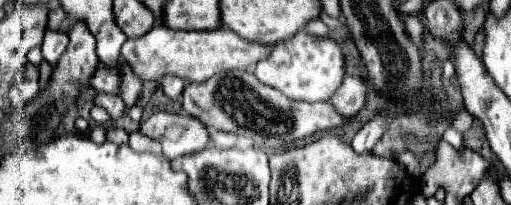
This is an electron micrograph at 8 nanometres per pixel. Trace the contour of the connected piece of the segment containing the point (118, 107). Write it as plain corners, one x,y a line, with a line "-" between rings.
97,94
93,100
95,106
101,106
107,110
107,114
111,118
119,118
125,112
125,104
119,96
111,96
111,94

